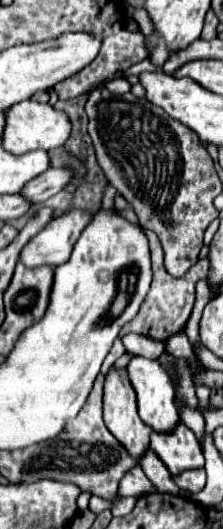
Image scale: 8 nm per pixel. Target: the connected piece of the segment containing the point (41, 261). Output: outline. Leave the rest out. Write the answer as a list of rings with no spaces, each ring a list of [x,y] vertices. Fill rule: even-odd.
[[[71,211],[53,219],[21,249],[19,263],[23,263],[27,269],[35,269],[41,265],[57,267],[69,261],[73,245],[87,221],[91,221],[91,213],[83,211]]]

